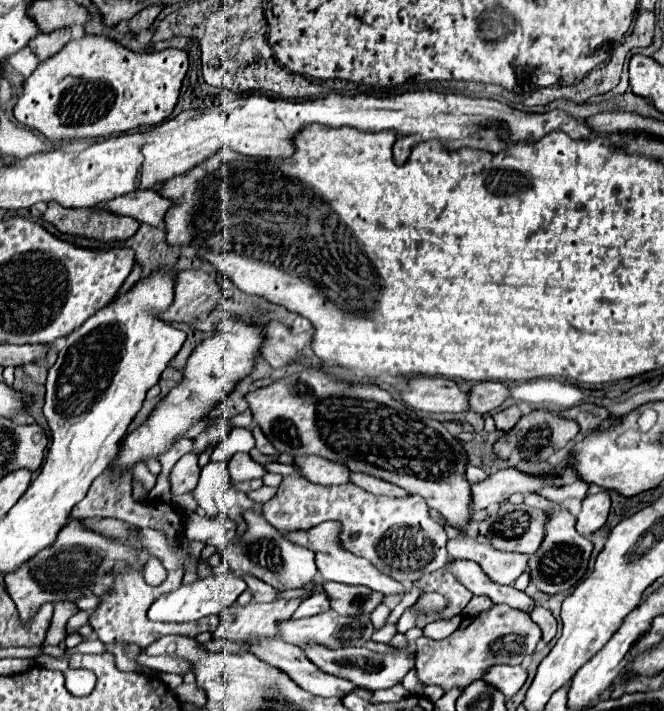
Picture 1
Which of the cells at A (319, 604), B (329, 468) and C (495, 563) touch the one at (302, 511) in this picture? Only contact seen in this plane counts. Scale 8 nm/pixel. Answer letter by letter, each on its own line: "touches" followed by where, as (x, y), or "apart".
A: apart
B: touches (320, 483)
C: touches (446, 549)

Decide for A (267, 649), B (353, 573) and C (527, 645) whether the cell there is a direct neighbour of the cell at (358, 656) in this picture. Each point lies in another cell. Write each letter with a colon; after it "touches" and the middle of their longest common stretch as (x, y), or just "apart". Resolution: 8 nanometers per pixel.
A: touches (326, 671)
B: apart
C: touches (414, 658)

